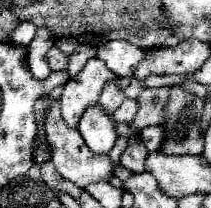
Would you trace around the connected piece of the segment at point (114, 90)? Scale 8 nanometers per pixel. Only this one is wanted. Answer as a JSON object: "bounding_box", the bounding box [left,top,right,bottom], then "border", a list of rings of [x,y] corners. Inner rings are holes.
{"bounding_box":[100,76,126,112],"border":[[[114,76],[112,78],[112,82],[106,82],[106,86],[104,86],[104,90],[102,90],[102,94],[100,94],[100,106],[104,106],[104,110],[106,112],[114,112],[124,100],[126,100],[126,94],[124,94],[124,90],[120,88],[120,76]]]}

